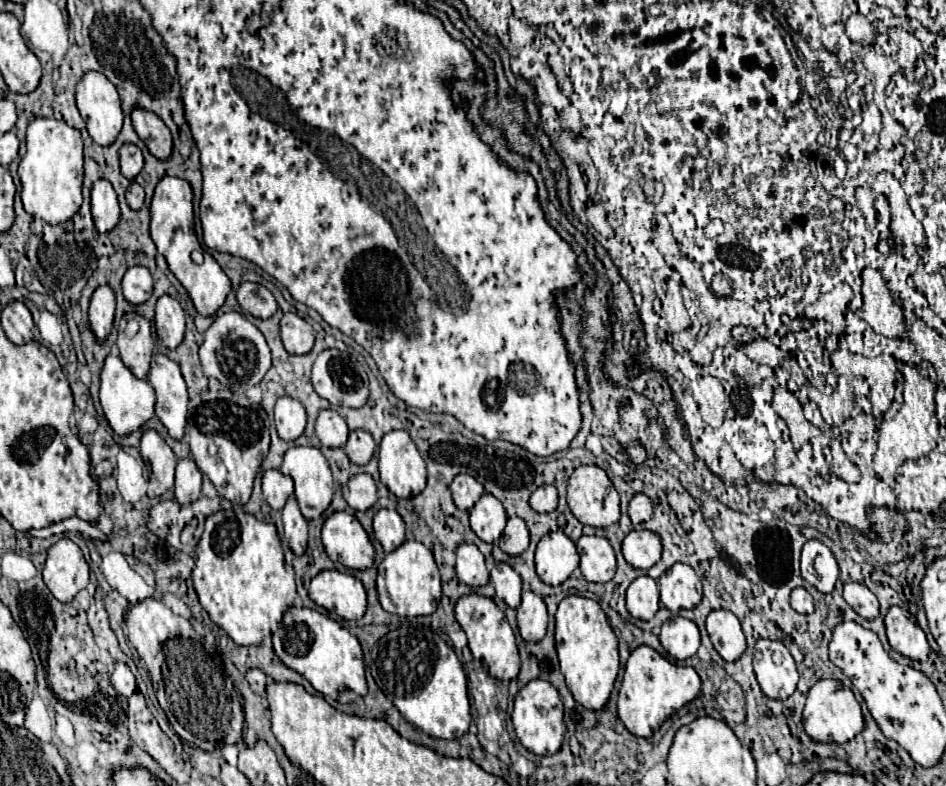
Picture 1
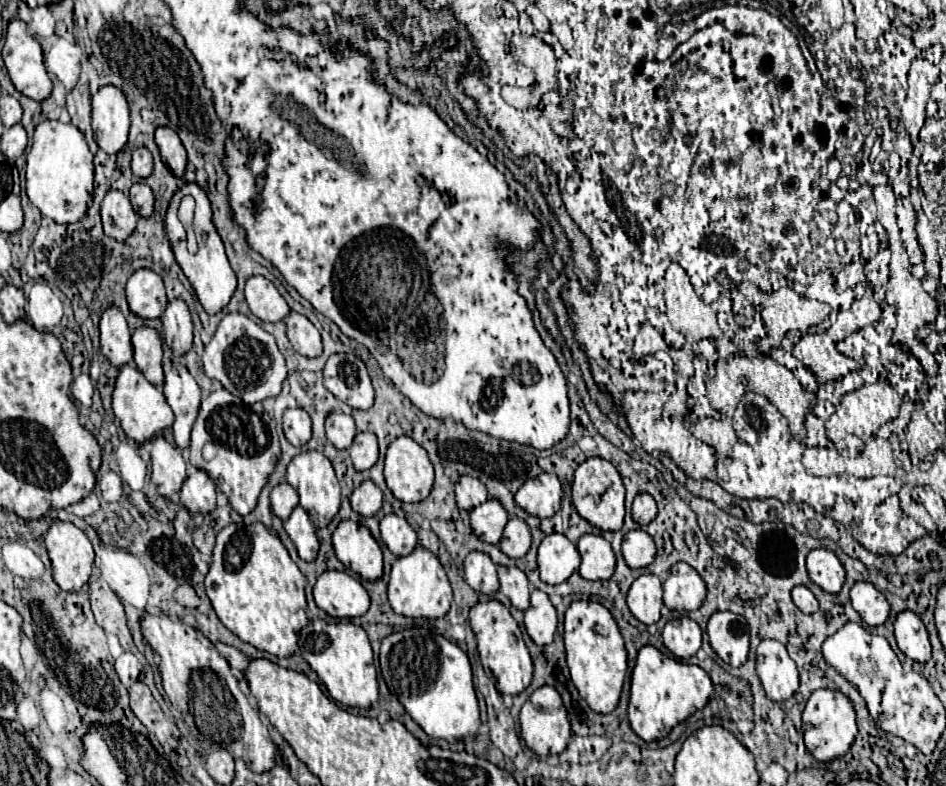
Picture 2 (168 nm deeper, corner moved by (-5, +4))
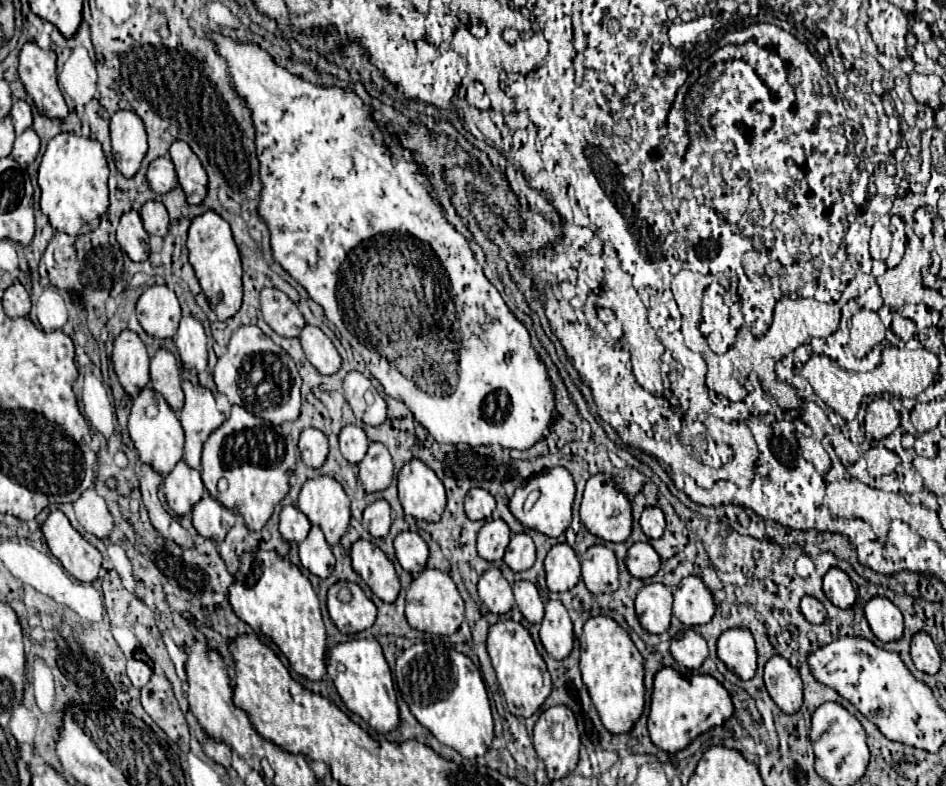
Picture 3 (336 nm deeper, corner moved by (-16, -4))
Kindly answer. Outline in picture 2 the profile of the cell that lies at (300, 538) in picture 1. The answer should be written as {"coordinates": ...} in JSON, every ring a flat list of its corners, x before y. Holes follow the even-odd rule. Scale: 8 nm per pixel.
{"coordinates":[[297,505,291,513,291,517,285,521,285,531,291,537,291,541,295,543,299,557,303,561,313,561,317,557,319,541,315,535,315,525,309,521,309,515,301,505]]}

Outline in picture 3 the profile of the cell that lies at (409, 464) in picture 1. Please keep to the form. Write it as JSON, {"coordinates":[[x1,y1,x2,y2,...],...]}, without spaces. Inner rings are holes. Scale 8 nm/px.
{"coordinates":[[412,459,402,467,398,497,404,513,418,521,438,521,446,507,444,485,428,465,420,463,420,459]]}

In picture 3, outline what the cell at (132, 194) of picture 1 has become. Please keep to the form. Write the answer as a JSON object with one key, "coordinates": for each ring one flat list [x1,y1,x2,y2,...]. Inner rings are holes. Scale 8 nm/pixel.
{"coordinates":[[148,201,142,207,140,217,148,235,158,235,158,237,168,235,168,211,160,201]]}

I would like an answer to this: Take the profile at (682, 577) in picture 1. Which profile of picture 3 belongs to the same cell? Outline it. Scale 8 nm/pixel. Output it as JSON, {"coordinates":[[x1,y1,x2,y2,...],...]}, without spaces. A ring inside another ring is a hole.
{"coordinates":[[686,577,674,591,672,611,688,627,704,625,714,615,714,599,698,577]]}

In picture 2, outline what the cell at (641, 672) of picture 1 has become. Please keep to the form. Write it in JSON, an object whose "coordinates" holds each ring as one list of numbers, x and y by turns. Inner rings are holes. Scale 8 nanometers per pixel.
{"coordinates":[[645,645,635,661,633,677,631,677,631,691,629,691,629,723,631,729,643,741,657,741,667,737,669,731,697,709,705,707,713,695,713,683,709,675,691,663,677,661,673,657,663,655,653,645]]}

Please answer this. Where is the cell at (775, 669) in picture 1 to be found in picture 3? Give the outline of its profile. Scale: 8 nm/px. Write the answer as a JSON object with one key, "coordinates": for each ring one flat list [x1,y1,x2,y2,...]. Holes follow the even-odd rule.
{"coordinates":[[780,655,768,659,764,667,764,683,772,701,788,715,802,707,802,679,798,671]]}

